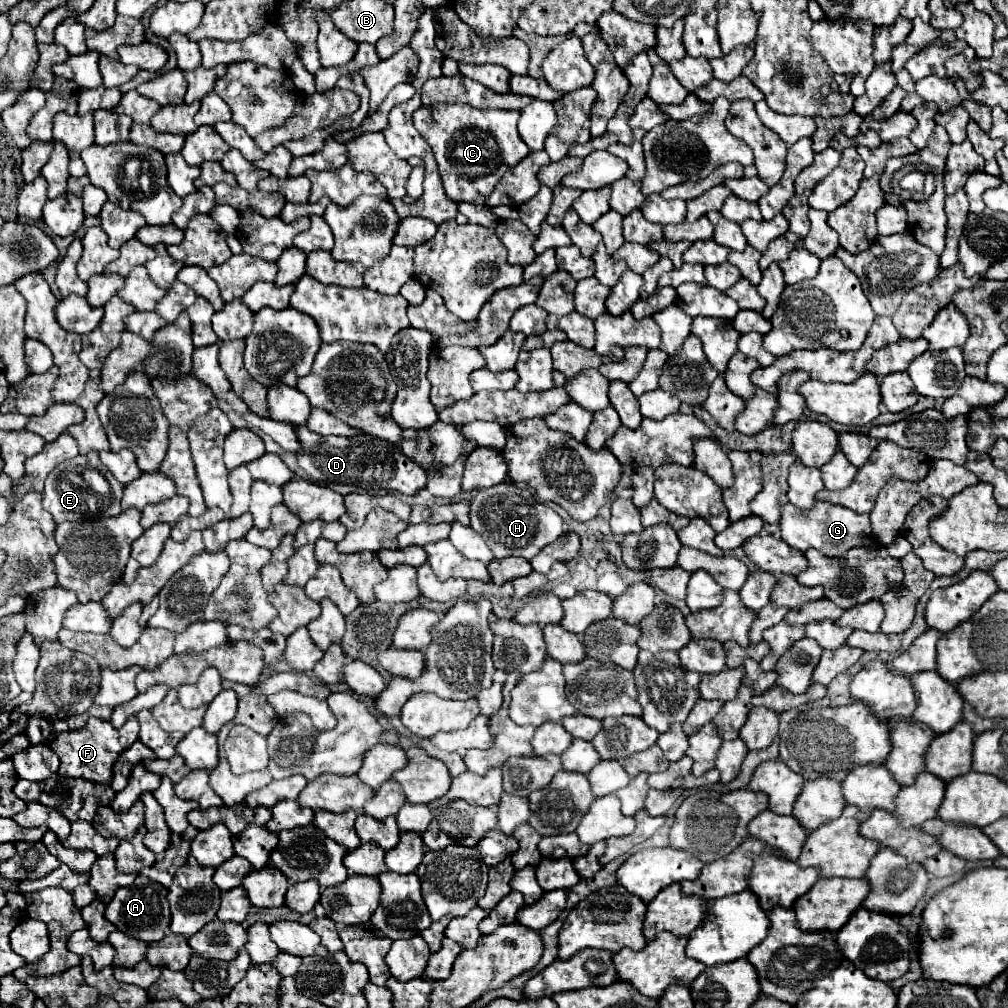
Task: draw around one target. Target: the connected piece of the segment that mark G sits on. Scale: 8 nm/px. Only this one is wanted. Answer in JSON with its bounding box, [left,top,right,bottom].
[779,501,873,555]

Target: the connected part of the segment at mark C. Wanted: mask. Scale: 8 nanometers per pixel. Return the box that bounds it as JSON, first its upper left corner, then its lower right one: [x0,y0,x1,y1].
[413,103,529,205]

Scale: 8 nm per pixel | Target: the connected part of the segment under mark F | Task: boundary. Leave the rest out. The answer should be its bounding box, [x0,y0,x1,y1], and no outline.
[51,717,139,785]

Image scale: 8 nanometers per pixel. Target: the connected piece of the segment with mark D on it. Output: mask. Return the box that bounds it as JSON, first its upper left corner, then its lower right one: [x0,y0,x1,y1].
[295,425,427,495]

